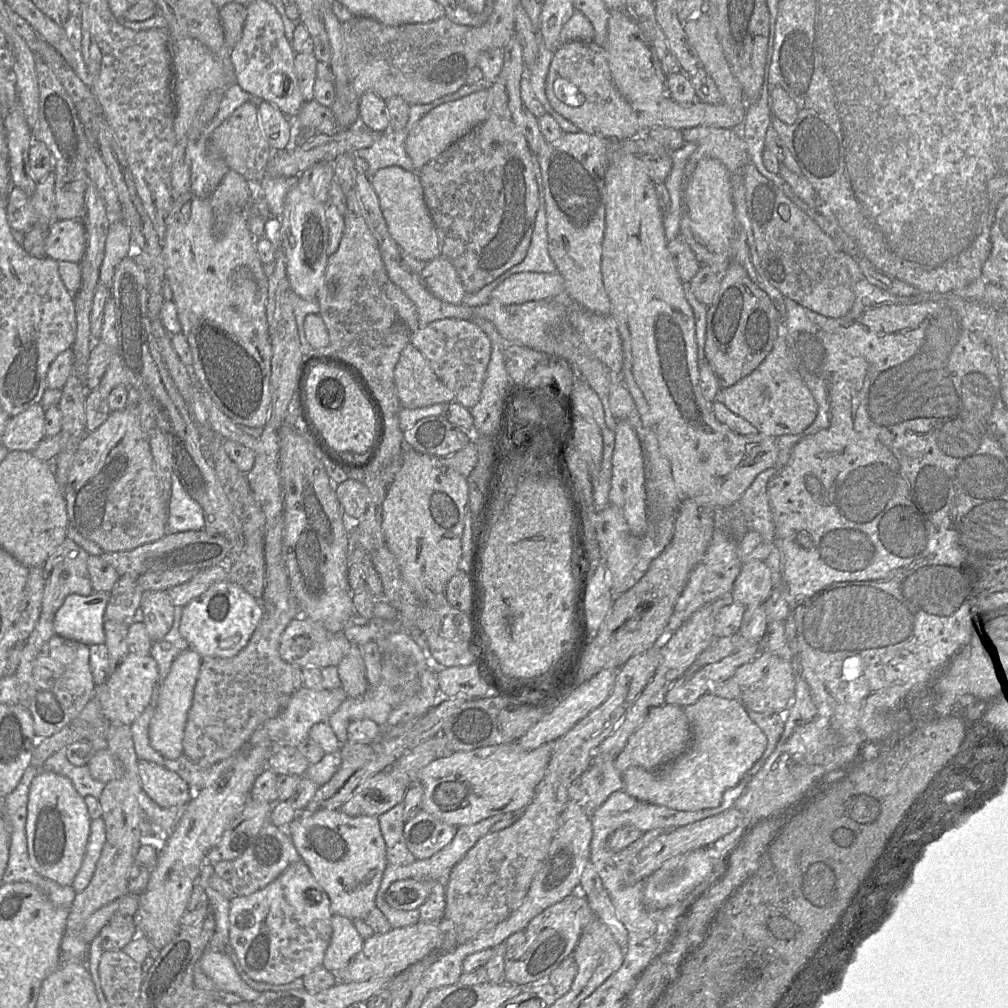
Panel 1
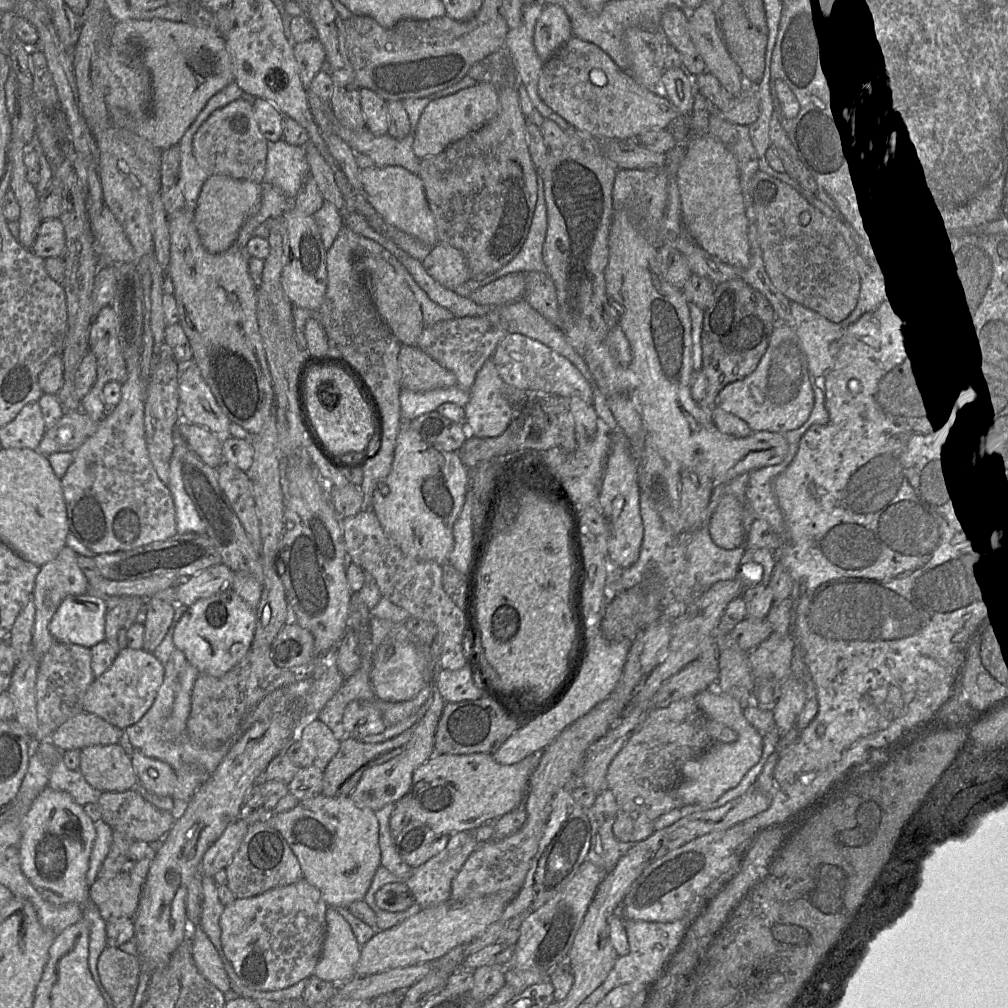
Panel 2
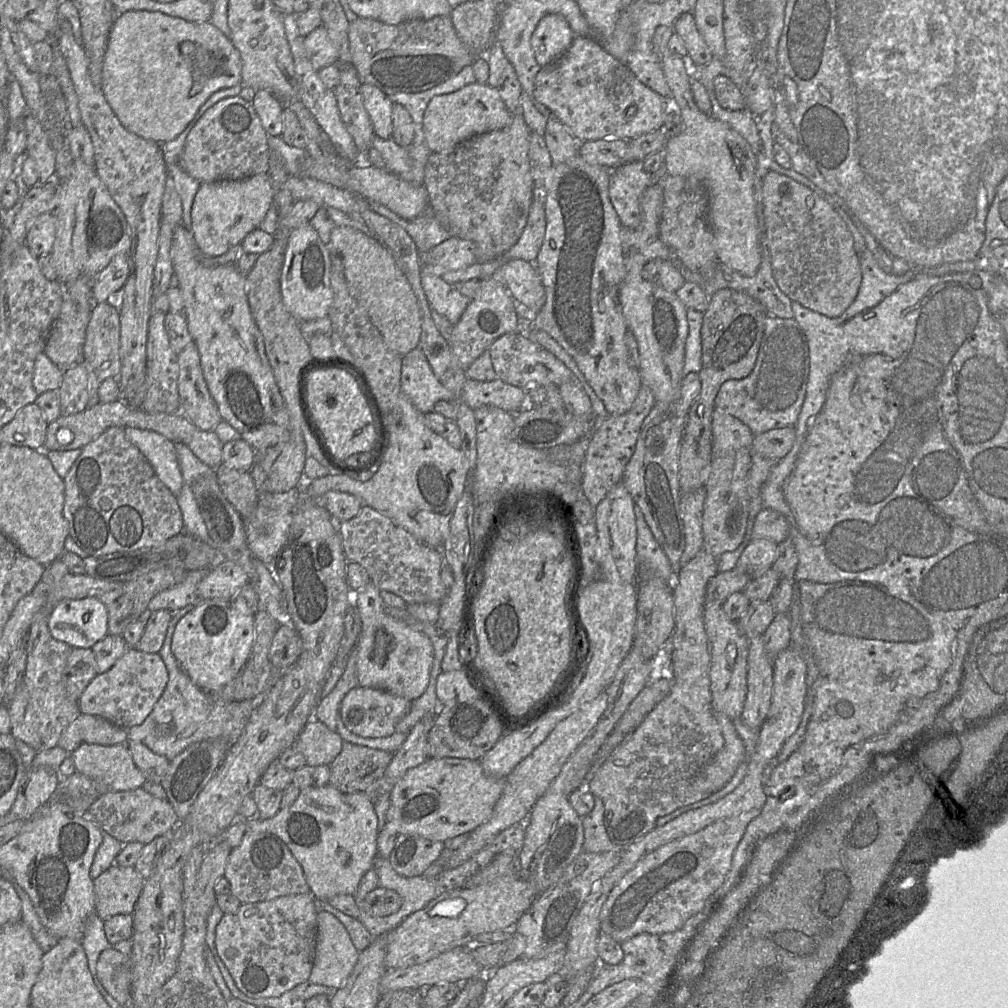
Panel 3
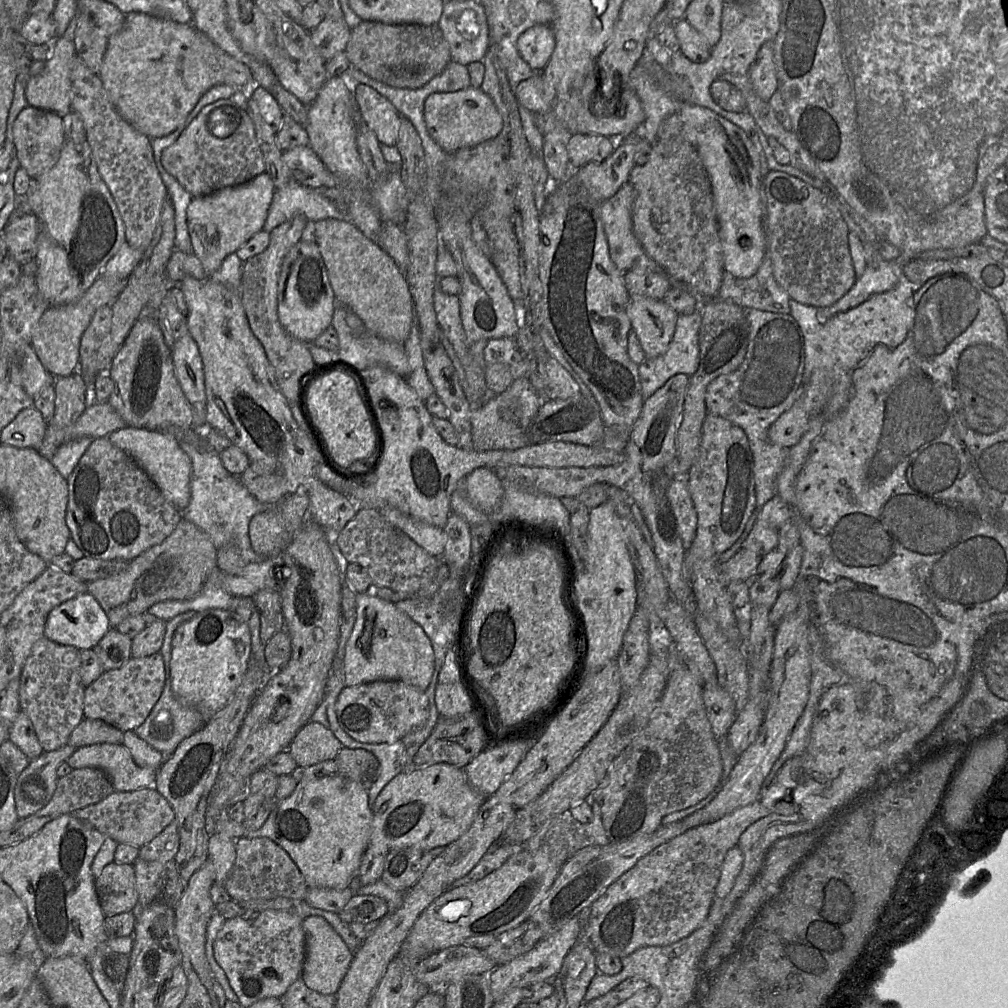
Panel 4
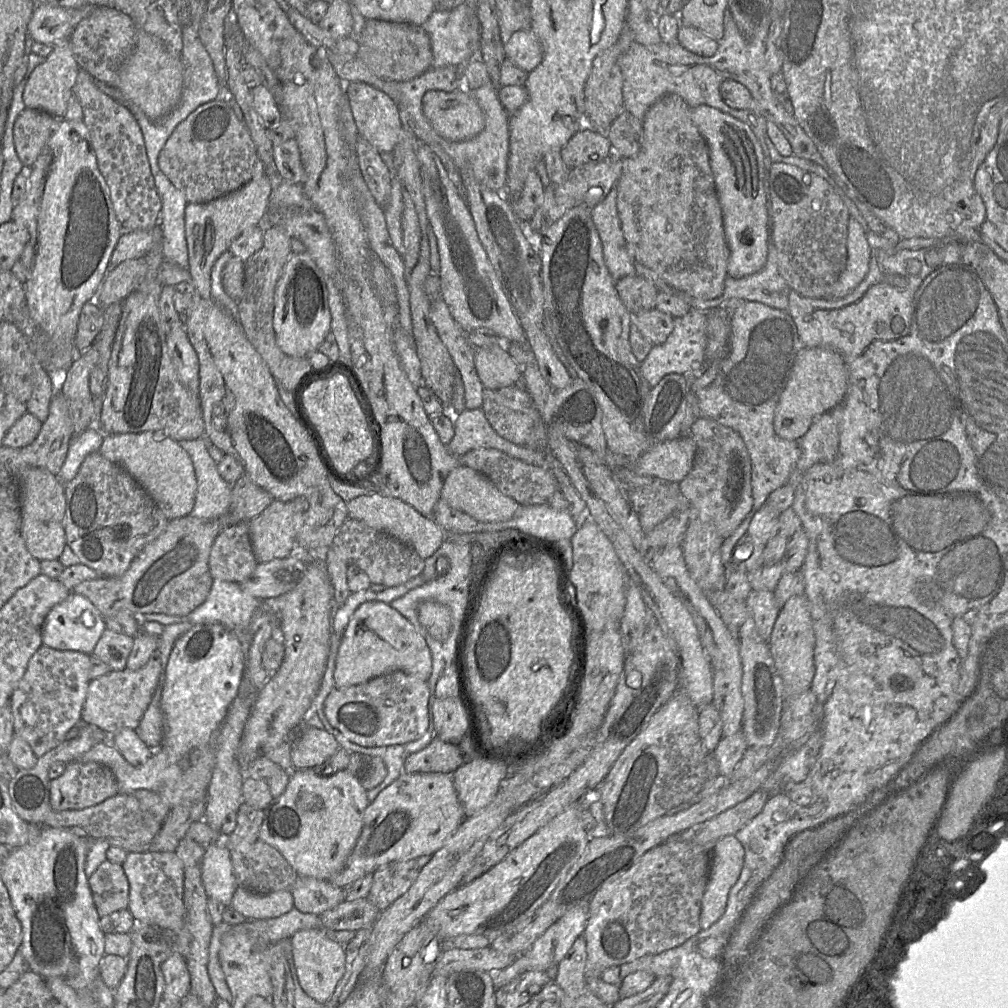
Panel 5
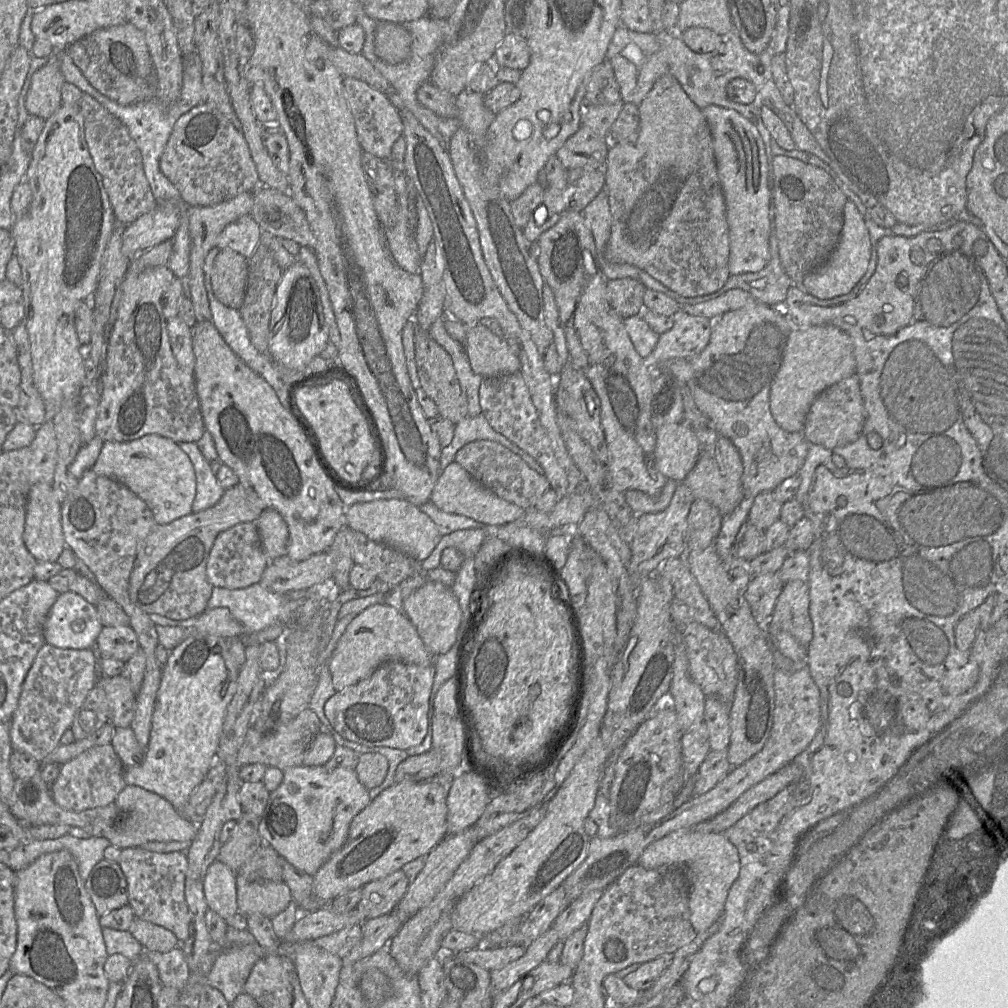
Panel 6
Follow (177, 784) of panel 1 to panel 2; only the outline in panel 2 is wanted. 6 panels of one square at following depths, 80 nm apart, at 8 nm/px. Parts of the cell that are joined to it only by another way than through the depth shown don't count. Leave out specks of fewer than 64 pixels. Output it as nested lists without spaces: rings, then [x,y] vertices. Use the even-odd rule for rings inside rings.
[[[137,749],[132,750],[131,758],[140,785],[156,795],[172,796],[177,777],[169,764],[148,757]]]

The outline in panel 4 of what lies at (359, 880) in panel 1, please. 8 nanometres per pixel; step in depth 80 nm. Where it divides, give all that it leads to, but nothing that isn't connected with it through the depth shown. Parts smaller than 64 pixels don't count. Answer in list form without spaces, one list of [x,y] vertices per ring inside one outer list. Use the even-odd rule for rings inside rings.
[[[339,774],[302,779],[289,797],[275,802],[268,819],[258,830],[247,831],[242,823],[231,821],[227,811],[209,822],[211,835],[220,834],[236,840],[243,836],[271,839],[297,864],[308,887],[337,890],[350,887],[357,875],[369,846],[372,825],[373,812],[368,791]]]

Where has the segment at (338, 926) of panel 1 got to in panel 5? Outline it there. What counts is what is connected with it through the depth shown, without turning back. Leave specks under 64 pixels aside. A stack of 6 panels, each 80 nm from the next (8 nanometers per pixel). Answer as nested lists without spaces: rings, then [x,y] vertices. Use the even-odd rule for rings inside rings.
[[[319,928],[299,930],[293,934],[291,941],[294,965],[301,987],[311,998],[325,1004],[345,973],[345,946],[329,937],[325,929]]]

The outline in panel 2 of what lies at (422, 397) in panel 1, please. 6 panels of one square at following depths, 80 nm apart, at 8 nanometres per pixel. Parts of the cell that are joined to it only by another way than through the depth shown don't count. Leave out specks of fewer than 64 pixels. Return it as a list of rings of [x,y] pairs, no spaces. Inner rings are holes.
[[[402,345],[398,354],[401,387],[425,392],[457,385],[455,375],[425,354],[418,346]]]

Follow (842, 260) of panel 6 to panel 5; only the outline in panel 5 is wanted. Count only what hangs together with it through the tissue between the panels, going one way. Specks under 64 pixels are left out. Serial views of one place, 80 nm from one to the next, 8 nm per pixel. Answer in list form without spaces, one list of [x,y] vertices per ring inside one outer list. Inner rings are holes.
[[[850,217],[847,234],[847,262],[843,272],[829,288],[825,300],[842,298],[854,290],[869,270],[870,247],[866,230]]]

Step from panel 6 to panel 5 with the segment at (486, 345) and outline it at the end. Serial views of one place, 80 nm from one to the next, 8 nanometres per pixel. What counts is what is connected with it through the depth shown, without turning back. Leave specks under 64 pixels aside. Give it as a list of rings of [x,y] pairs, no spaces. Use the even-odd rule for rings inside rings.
[[[501,344],[476,348],[474,361],[485,388],[501,389],[518,383],[520,379],[521,366]]]

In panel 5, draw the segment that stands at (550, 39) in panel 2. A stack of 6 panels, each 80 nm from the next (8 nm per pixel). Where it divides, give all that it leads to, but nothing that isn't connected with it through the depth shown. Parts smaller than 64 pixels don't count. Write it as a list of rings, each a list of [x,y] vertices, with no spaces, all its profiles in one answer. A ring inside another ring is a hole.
[[[530,28],[515,32],[503,47],[506,59],[528,73],[542,62],[543,48]]]

